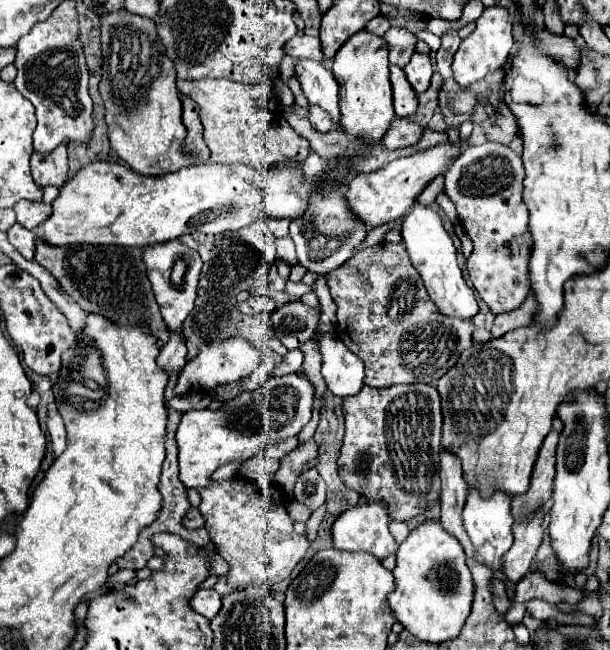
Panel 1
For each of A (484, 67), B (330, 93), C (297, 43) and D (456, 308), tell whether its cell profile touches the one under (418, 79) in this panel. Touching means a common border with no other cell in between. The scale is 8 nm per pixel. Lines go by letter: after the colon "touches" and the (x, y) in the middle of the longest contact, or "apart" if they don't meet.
A: apart
B: apart
C: apart
D: apart

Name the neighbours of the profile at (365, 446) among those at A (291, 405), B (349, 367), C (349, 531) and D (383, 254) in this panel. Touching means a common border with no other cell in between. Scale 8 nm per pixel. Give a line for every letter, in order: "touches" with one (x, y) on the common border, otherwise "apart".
A: apart
B: touches (354, 394)
C: touches (385, 507)
D: touches (399, 384)

